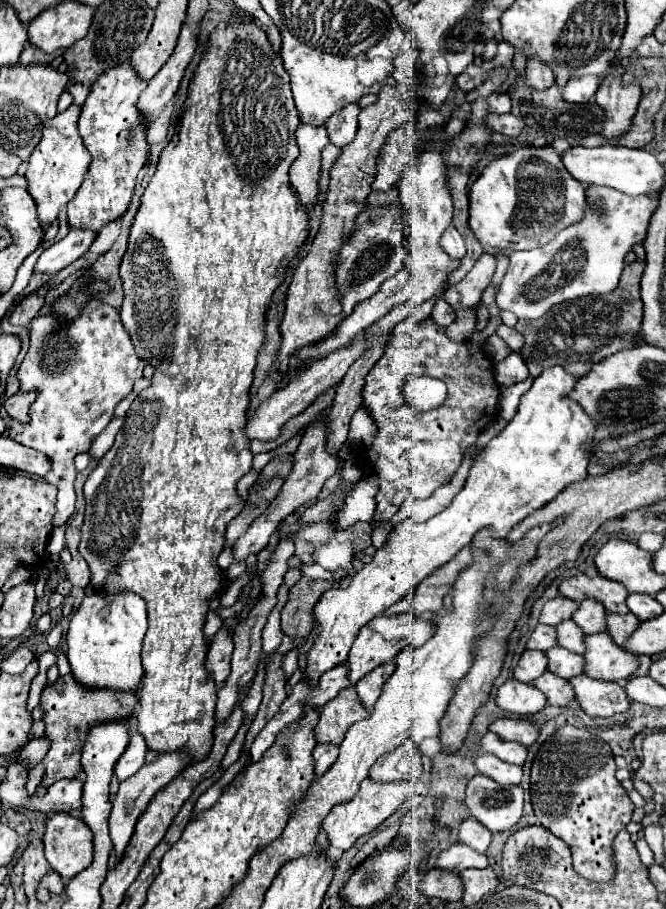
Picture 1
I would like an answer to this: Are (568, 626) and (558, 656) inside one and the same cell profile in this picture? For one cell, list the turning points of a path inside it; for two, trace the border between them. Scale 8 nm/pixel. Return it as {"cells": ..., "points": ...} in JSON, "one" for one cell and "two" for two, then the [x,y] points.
{"cells":"two","points":[[557,644],[559,646],[564,647],[564,649],[571,651],[572,653],[582,655]]}

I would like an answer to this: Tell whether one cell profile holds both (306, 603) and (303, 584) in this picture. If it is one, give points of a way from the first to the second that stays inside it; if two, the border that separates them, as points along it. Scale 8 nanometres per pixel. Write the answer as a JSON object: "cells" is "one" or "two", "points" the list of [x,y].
{"cells":"one","points":[[302,594]]}

